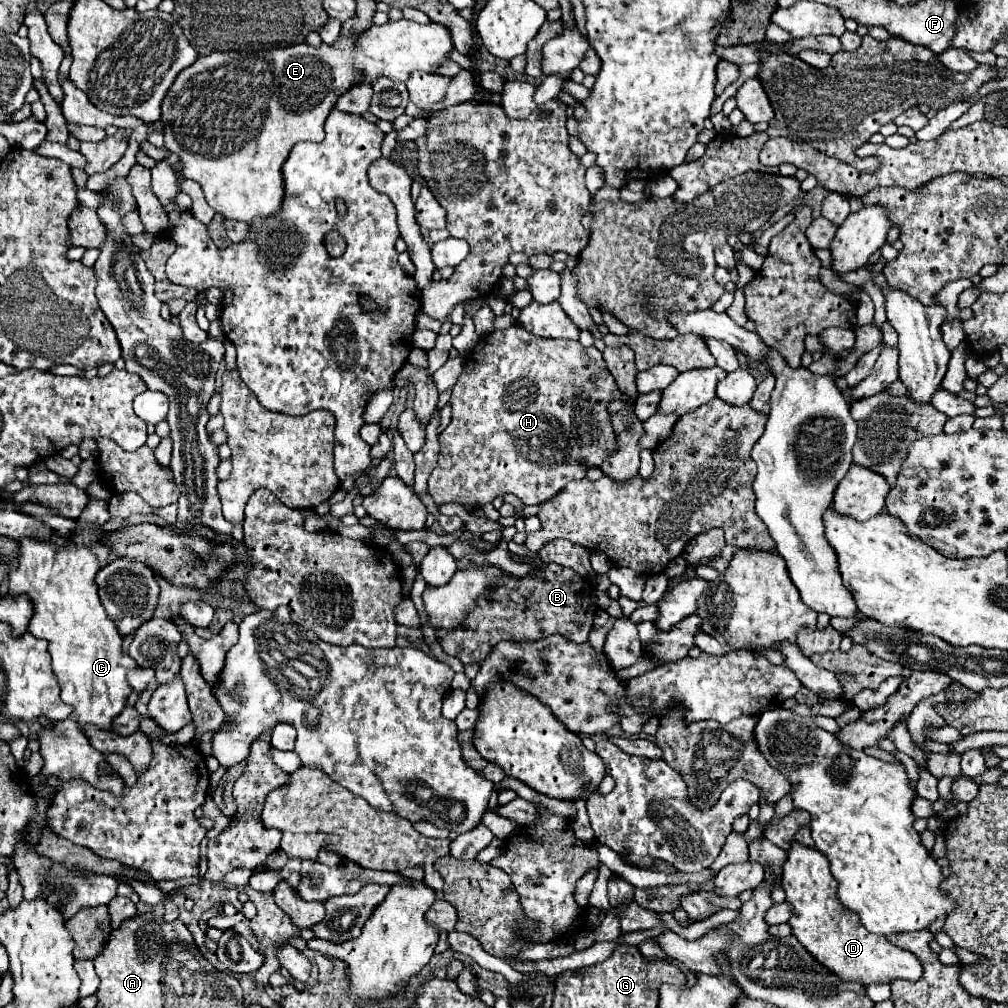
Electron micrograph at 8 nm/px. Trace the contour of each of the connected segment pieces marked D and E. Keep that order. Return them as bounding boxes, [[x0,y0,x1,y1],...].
[[783,841,923,987],[161,21,453,223]]

